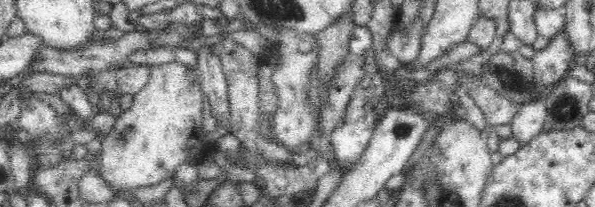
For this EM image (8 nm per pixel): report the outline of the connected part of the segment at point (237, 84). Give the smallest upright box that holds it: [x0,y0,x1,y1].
[221,33,310,166]

